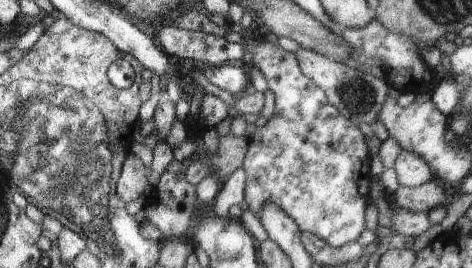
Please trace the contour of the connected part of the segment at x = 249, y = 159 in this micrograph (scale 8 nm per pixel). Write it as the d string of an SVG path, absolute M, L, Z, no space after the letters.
M258 36L256 41L244 40L241 44L247 49L247 57L242 57L241 61L251 67L257 67L263 73L268 89L275 95L275 109L274 114L267 120L263 126L256 127L255 132L251 134L248 139L247 153L245 154L242 166L246 173L246 188L244 191L244 207L251 209L255 215L265 204L274 203L281 206L294 220L297 222L302 232L309 232L317 234L323 241L326 241L331 247L338 248L349 242L355 242L355 239L363 233L365 229L365 209L367 209L367 195L363 195L359 191L359 187L369 187L369 147L367 141L361 133L361 129L357 123L351 123L345 119L345 115L338 110L328 99L325 92L318 86L311 78L302 72L301 63L298 61L296 55L288 52L278 45L271 42L265 42Z

